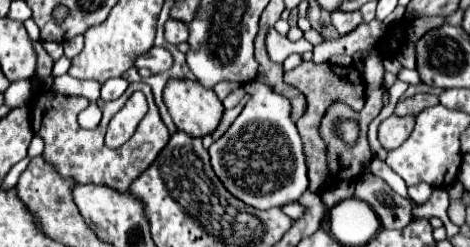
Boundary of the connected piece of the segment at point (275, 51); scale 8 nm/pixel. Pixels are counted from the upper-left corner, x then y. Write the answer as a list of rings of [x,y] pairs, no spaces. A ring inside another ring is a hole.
[[[268,29],[266,33],[266,51],[268,51],[268,57],[274,61],[274,63],[284,63],[284,59],[292,53],[308,53],[312,51],[314,47],[306,41],[306,39],[300,39],[300,41],[290,41],[286,35],[280,35],[276,29]]]

